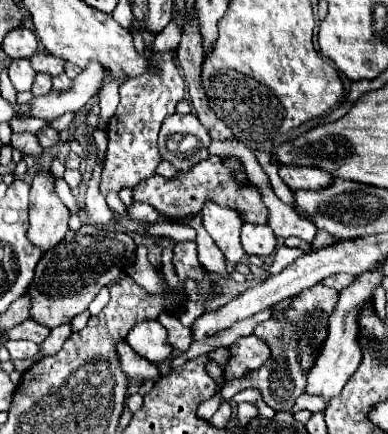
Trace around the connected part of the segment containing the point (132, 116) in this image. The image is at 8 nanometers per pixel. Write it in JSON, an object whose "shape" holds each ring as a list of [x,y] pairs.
{"shape":[[[175,51],[153,53],[153,63],[159,63],[157,75],[139,75],[125,81],[119,89],[121,103],[115,115],[107,123],[109,153],[103,161],[101,193],[121,191],[123,187],[135,187],[139,181],[155,175],[157,165],[163,161],[157,149],[157,133],[165,117],[175,113],[175,105],[185,97],[185,81],[175,65]]]}

